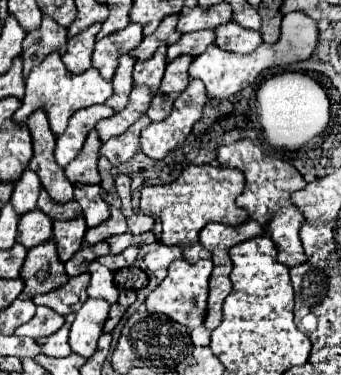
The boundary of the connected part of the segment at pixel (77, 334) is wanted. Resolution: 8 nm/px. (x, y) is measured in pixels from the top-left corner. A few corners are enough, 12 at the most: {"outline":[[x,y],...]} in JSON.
{"outline":[[88,298],[70,326],[72,352],[90,358],[110,304]]}

